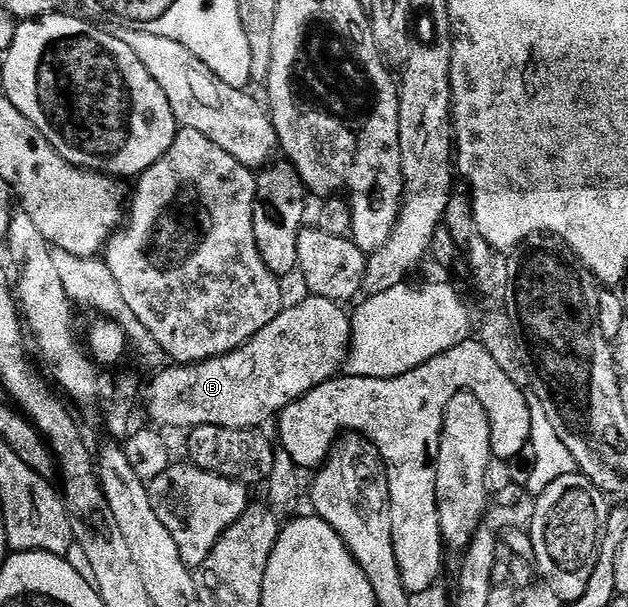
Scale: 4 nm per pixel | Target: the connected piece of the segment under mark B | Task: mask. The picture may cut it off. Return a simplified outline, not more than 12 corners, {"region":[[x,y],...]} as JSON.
{"region":[[307,294],[242,347],[166,365],[159,428],[258,429],[335,378],[341,302]]}

